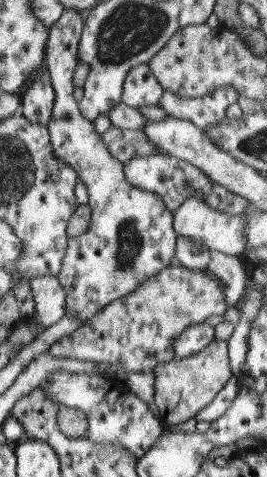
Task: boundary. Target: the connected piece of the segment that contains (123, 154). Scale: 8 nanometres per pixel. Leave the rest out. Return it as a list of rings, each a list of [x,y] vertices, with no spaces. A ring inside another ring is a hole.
[[[111,126],[103,133],[103,144],[111,154],[122,162],[135,157],[162,153],[160,149],[149,143],[145,134],[139,129],[131,130]]]

